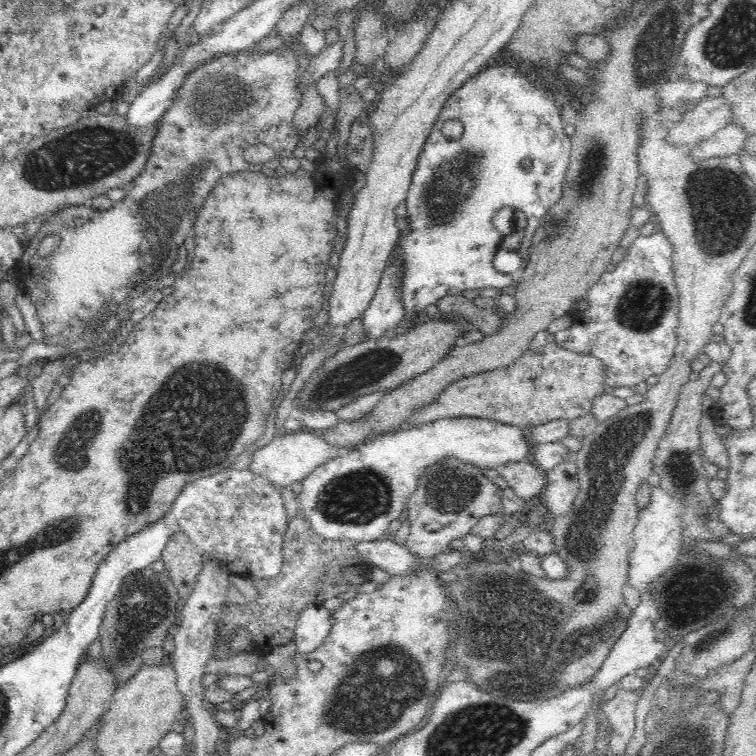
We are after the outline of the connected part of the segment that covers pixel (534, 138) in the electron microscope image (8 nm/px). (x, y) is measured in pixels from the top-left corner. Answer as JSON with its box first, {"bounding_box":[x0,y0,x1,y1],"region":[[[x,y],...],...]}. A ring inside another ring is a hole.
{"bounding_box":[392,64,572,314],"region":[[[512,64],[492,66],[469,78],[444,102],[419,155],[405,198],[410,231],[400,235],[392,252],[401,260],[399,274],[404,279],[401,301],[408,314],[422,312],[426,306],[437,305],[446,296],[462,295],[466,290],[492,288],[508,291],[521,282],[528,264],[532,236],[540,226],[542,216],[563,196],[572,151],[572,139],[564,132],[559,100],[554,98],[556,94],[548,87],[534,84],[528,81],[522,69],[514,68]],[[448,120],[462,122],[464,131],[459,140],[449,140],[442,134],[442,126]],[[504,206],[522,211],[528,224],[518,249],[522,258],[520,268],[510,274],[498,272],[493,265],[503,239],[502,233],[495,230],[493,221],[496,212]]]}

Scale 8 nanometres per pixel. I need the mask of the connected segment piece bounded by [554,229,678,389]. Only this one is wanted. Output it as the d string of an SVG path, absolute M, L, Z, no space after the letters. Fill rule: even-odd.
M660 230L649 237L639 236L627 249L625 257L622 259L622 262L619 262L612 272L605 272L599 278L599 280L593 284L592 288L588 290L588 294L585 299L588 301L588 308L584 312L578 314L578 319L574 321L572 319L572 325L564 330L559 330L555 332L555 341L560 347L571 350L572 352L581 354L581 355L592 355L600 359L605 366L606 376L604 376L604 384L608 389L614 389L619 386L627 386L633 388L639 382L644 382L649 376L660 376L668 370L672 358L674 358L675 348L676 348L676 330L678 328L678 290L676 290L674 270L672 270L673 262L673 248L668 241L666 234Z

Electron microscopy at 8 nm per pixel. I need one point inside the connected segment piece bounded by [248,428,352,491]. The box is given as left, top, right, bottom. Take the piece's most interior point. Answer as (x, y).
(291, 456)

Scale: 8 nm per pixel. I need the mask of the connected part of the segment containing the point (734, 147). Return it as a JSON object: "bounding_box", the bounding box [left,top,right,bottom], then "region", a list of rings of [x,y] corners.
{"bounding_box":[692,123,747,161],"region":[[[731,123],[710,138],[696,143],[692,147],[692,157],[696,161],[704,161],[722,155],[739,155],[747,137],[746,131],[741,126]]]}

